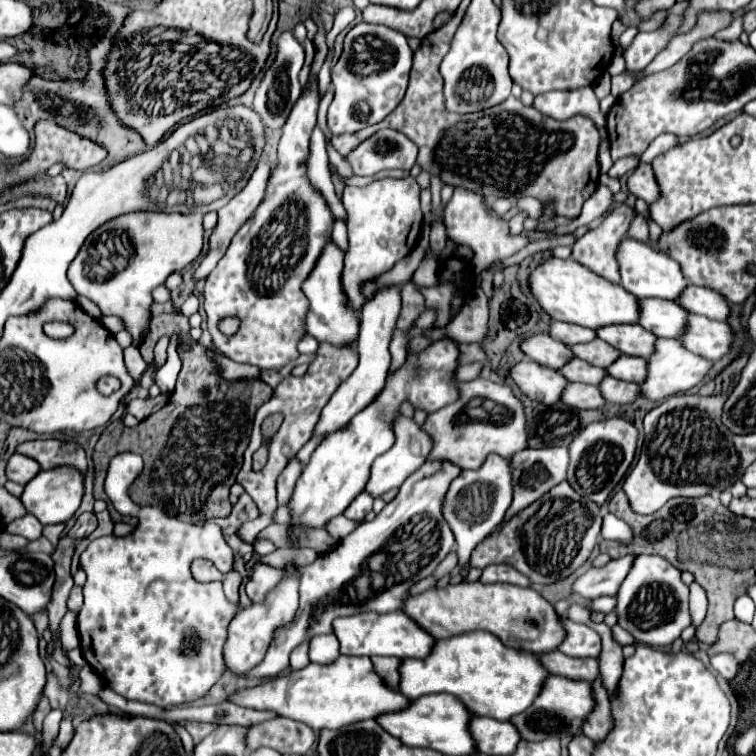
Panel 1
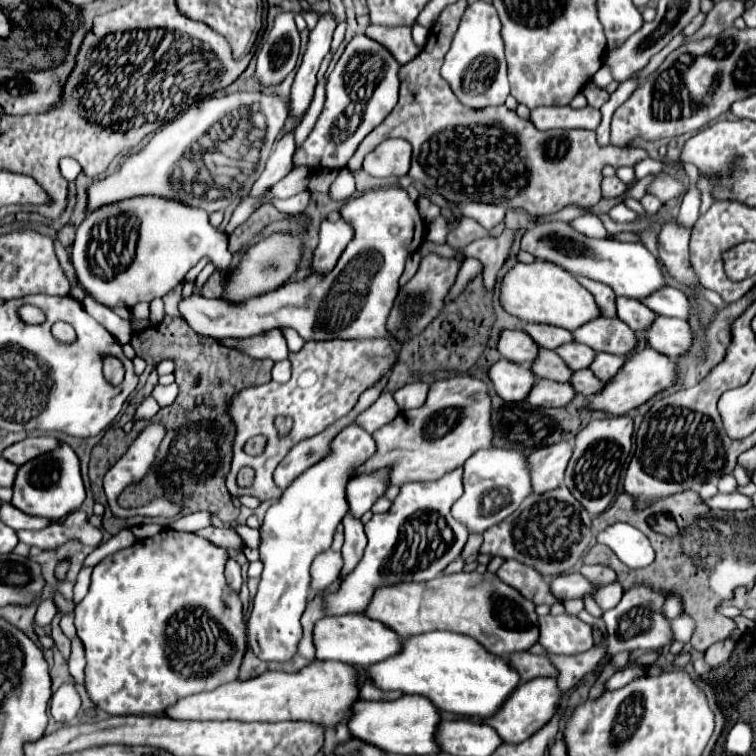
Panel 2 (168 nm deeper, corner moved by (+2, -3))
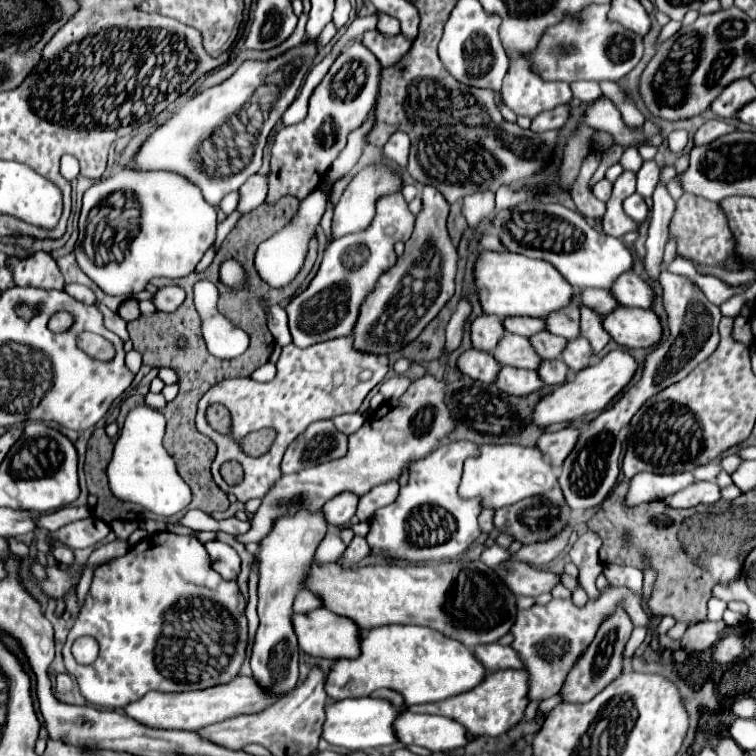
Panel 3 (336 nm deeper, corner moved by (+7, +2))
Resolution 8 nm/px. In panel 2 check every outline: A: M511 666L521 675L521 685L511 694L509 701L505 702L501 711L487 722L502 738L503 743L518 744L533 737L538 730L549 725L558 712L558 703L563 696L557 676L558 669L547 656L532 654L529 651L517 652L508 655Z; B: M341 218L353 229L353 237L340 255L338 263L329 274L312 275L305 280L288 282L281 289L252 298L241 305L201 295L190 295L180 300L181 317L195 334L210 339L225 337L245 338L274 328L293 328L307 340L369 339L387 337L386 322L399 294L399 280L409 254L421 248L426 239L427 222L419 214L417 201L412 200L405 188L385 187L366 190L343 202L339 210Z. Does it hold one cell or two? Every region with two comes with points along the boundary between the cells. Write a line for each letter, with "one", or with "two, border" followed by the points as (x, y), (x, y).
A: two, border (556, 678), (539, 676), (521, 683)
B: one

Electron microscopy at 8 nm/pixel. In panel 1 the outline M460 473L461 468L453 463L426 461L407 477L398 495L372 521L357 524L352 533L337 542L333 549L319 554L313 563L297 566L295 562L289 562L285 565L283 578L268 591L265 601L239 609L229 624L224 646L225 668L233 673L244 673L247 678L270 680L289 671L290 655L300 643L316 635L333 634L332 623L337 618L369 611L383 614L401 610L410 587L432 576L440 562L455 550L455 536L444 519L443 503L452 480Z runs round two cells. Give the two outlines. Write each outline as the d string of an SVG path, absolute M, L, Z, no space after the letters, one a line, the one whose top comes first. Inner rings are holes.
M426 461L407 477L400 486L398 495L386 504L372 521L357 524L356 529L337 542L333 549L323 555L319 554L309 565L298 566L301 573L298 612L290 624L277 628L266 656L254 669L247 671L246 677L261 678L265 681L289 671L289 658L293 649L316 635L333 634L332 623L337 618L369 611L383 614L401 610L410 587L421 579L432 576L440 562L455 550L455 536L444 519L443 503L452 480L460 473L461 468L453 463Z
M289 562L283 567L284 576L279 584L268 591L265 601L252 603L246 609L239 609L228 628L228 638L225 640L225 668L233 673L244 673L254 669L264 659L273 635L277 628L290 624L299 608L299 583L301 573L295 562Z

